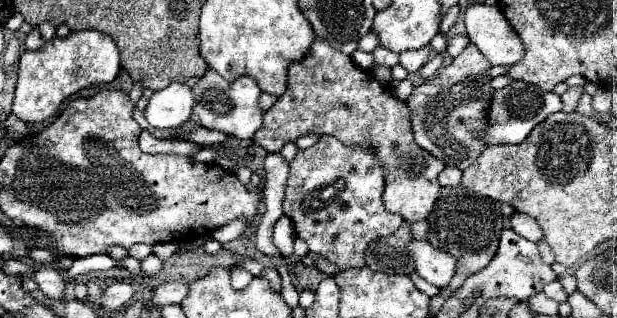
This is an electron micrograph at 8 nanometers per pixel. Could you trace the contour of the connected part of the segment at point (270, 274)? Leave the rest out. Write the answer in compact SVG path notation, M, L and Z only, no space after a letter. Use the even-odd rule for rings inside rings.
M266 266L266 268L260 272L260 276L262 276L262 278L266 278L266 280L270 282L270 286L272 286L272 290L274 290L274 292L280 292L280 274L278 274L274 268Z

